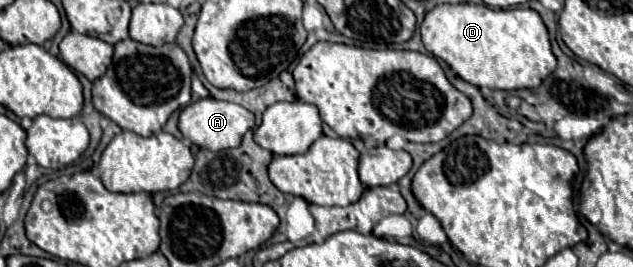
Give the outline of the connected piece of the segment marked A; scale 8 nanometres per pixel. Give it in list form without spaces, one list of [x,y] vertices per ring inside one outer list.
[[[205,97],[195,103],[189,103],[179,115],[179,131],[183,133],[183,137],[209,151],[225,151],[225,149],[239,147],[241,137],[251,127],[255,127],[255,117],[251,111],[247,111],[237,103],[217,101],[213,97]]]

